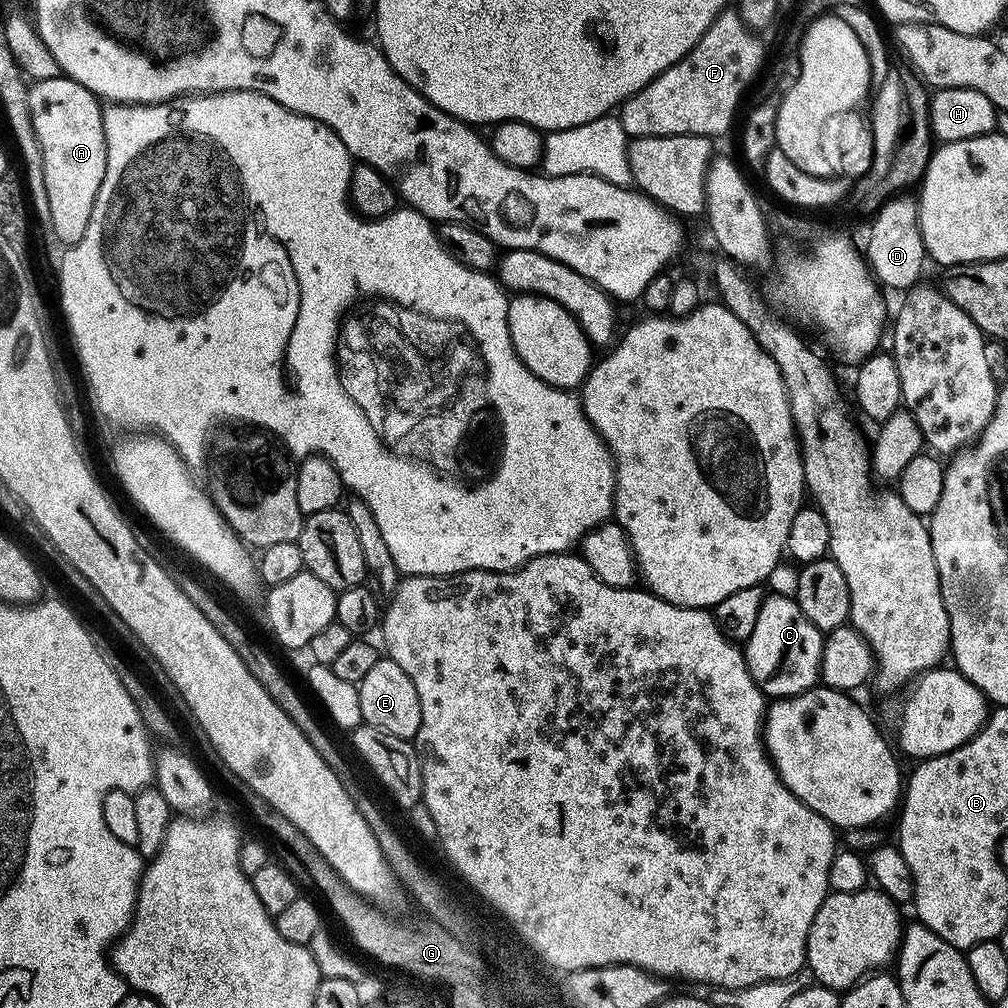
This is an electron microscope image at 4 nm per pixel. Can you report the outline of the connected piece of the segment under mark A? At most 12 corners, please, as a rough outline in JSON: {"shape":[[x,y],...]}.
{"shape":[[70,77],[29,87],[50,222],[82,242],[106,174],[102,104]]}

